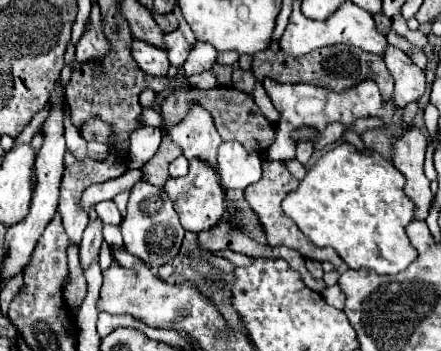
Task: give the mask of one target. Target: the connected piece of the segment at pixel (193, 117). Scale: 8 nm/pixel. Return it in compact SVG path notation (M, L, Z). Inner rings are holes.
M192 102L182 122L166 126L162 130L176 146L182 148L186 158L198 156L216 168L216 150L222 138L218 136L218 130L214 128L214 120L210 112L206 112L202 104Z

